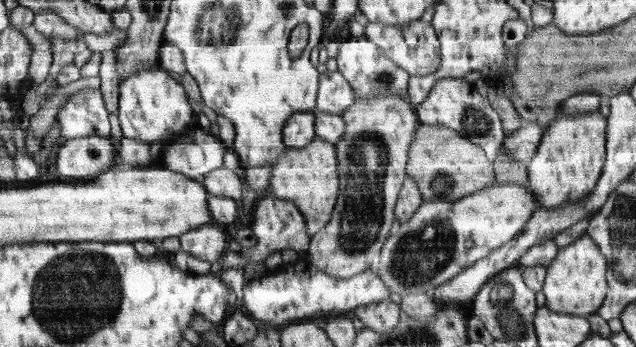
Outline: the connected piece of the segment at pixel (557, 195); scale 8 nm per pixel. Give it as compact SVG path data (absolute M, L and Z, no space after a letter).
M598 111L556 115L554 124L542 130L537 149L525 166L528 186L538 197L538 207L557 208L587 199L601 178L605 162L606 119Z

